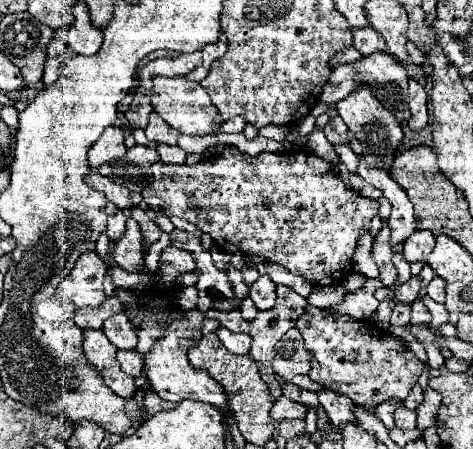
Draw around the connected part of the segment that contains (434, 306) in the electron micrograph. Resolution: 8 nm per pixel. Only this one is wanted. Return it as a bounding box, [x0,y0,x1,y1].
[421,297,449,329]

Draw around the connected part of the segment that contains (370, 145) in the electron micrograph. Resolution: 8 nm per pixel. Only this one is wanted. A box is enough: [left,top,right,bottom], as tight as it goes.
[335,87,403,171]

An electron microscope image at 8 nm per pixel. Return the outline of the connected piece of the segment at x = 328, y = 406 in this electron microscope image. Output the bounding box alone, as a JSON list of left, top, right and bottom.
[317,389,355,427]

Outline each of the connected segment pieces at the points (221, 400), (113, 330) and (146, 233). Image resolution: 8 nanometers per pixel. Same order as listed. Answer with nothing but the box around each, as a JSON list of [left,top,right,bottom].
[[143,309,229,415],[103,313,137,349],[131,206,163,248]]

